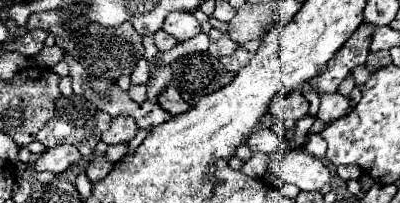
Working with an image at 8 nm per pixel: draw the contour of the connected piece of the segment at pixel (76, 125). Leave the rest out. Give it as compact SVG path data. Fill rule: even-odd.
M72 95L72 97L60 97L58 103L56 103L58 111L54 115L54 119L50 119L50 123L46 123L40 133L38 133L38 141L44 145L44 147L56 147L56 145L74 145L84 157L92 155L94 153L94 147L98 143L98 139L102 137L102 133L110 127L110 121L112 117L104 111L98 111L98 109L92 109L92 101L88 101L86 97L80 97L80 95Z

